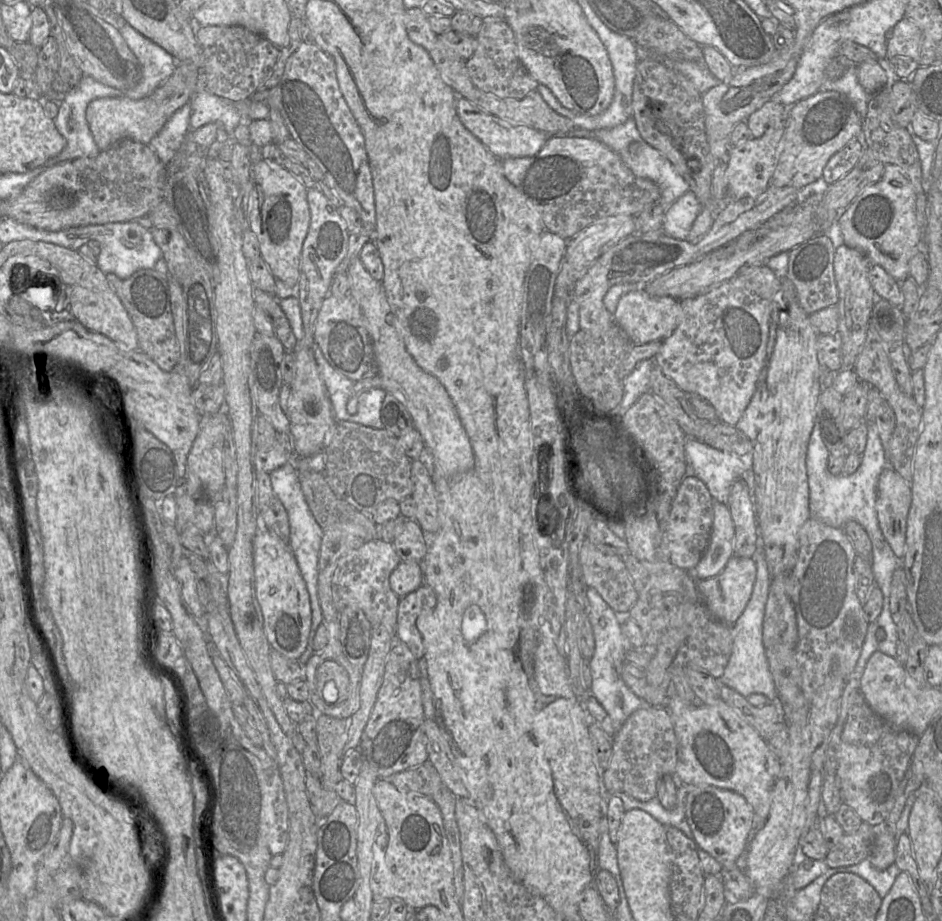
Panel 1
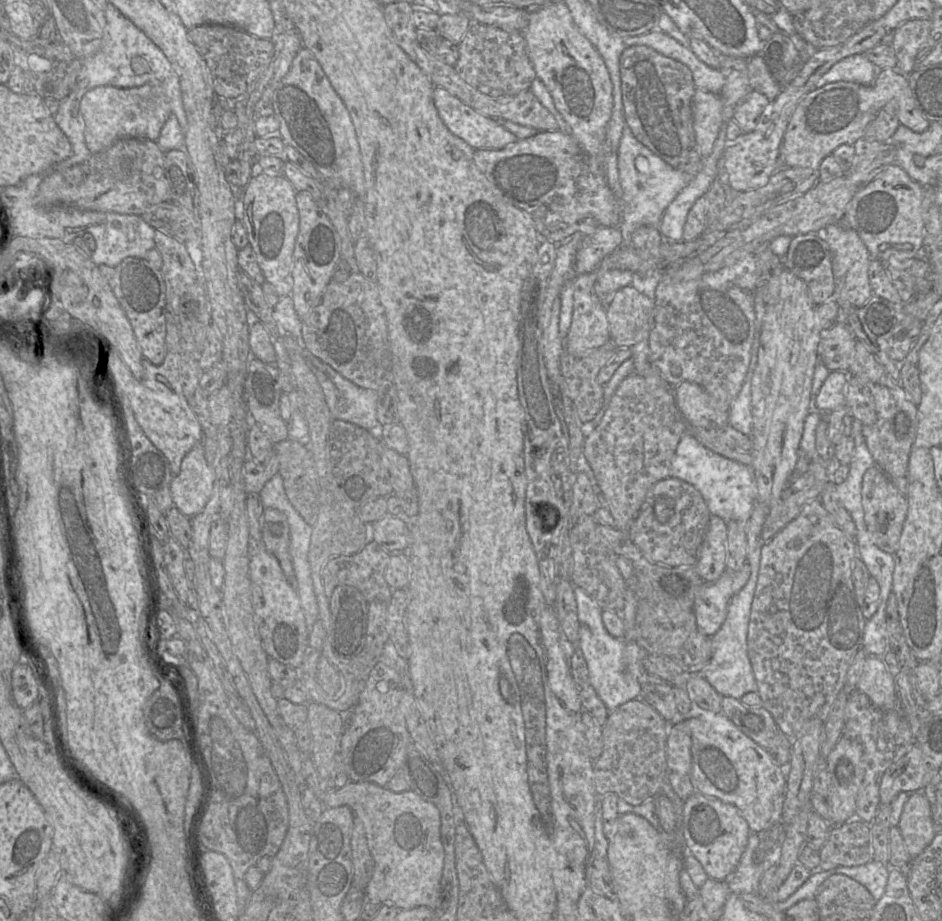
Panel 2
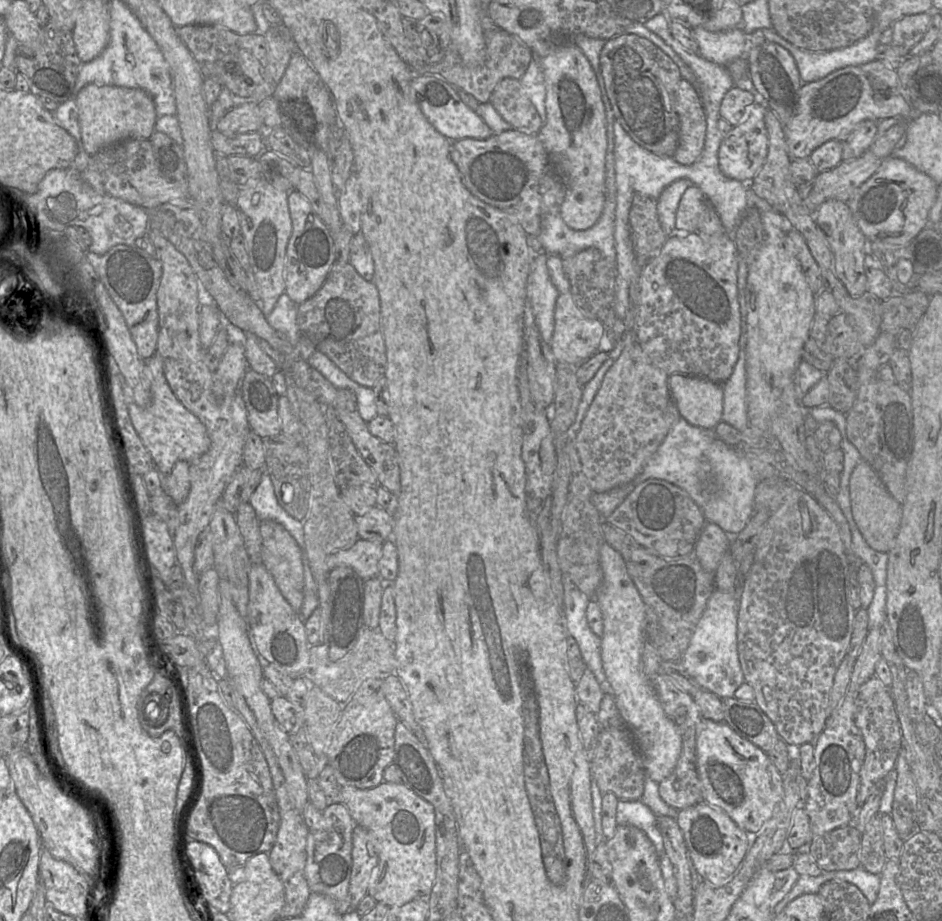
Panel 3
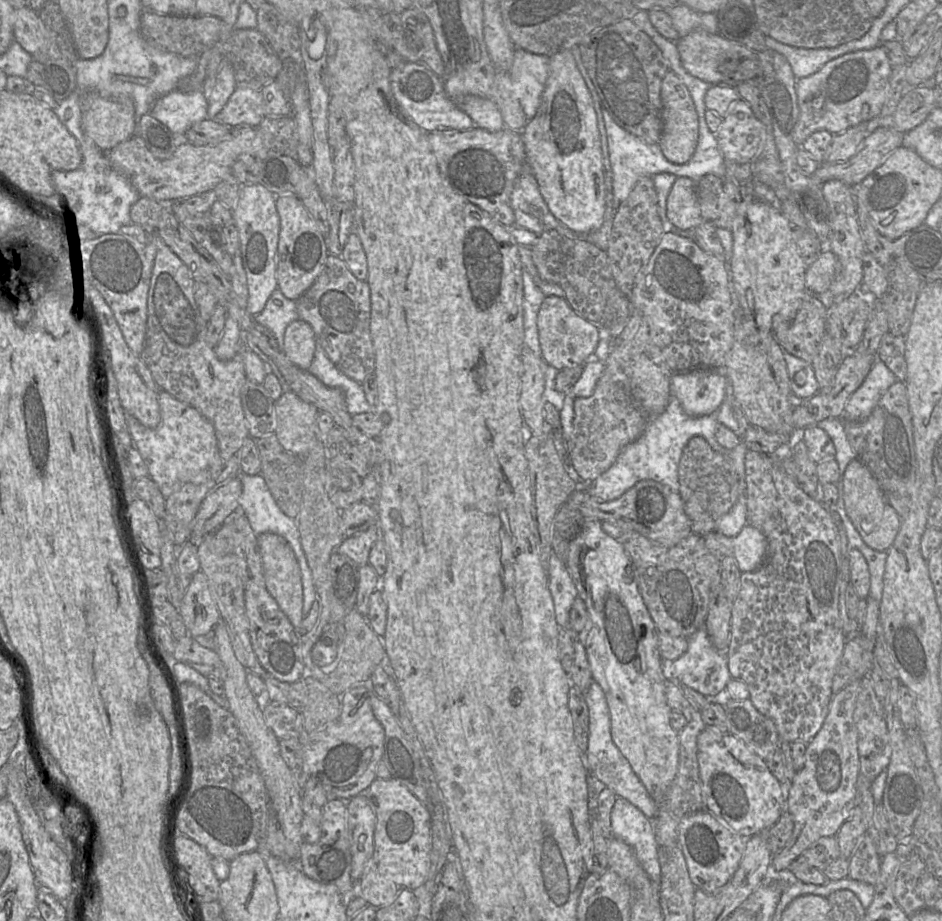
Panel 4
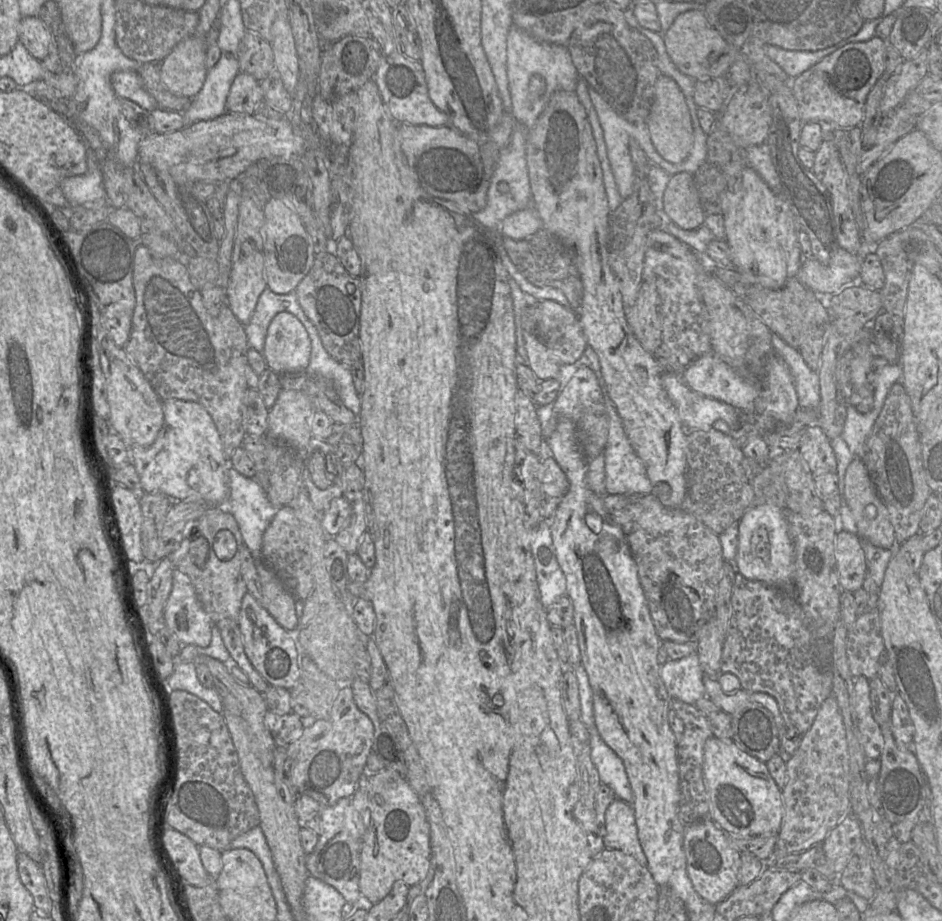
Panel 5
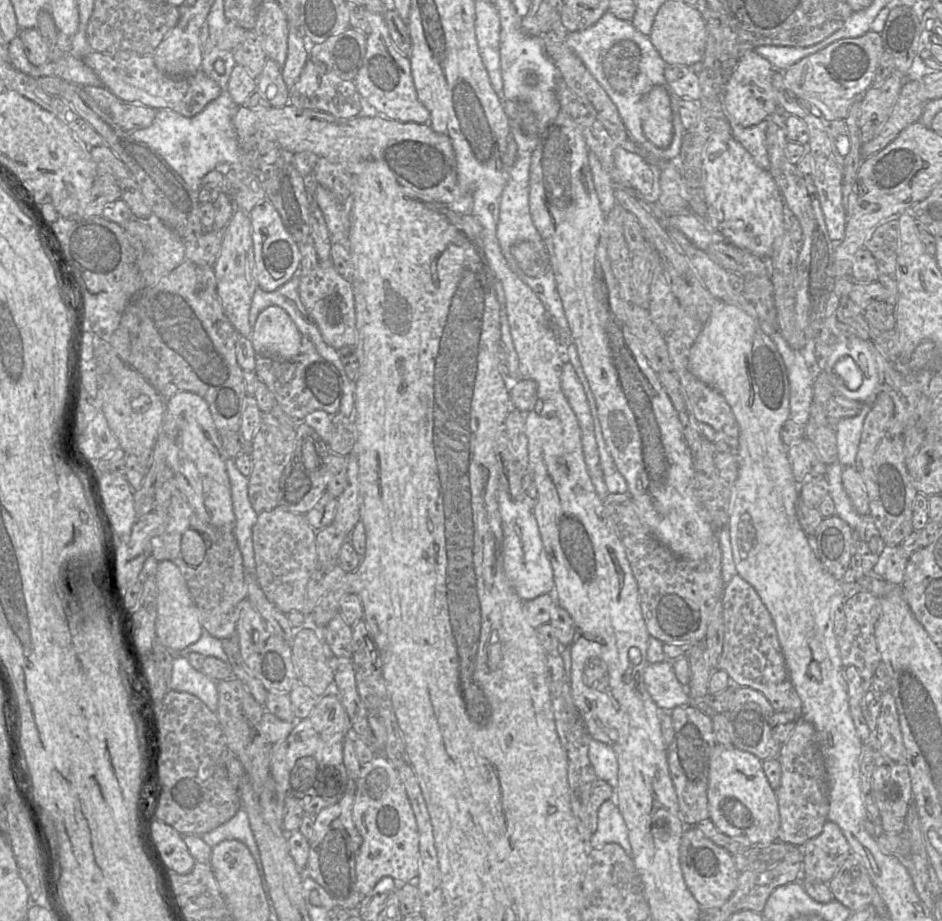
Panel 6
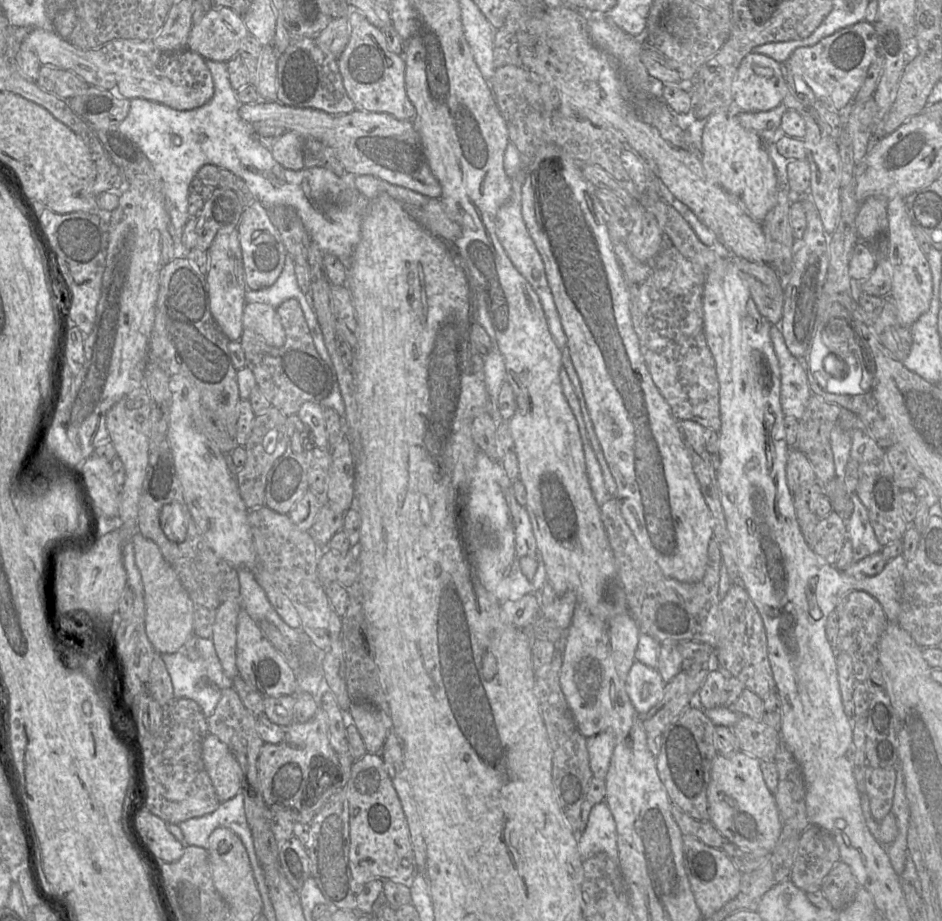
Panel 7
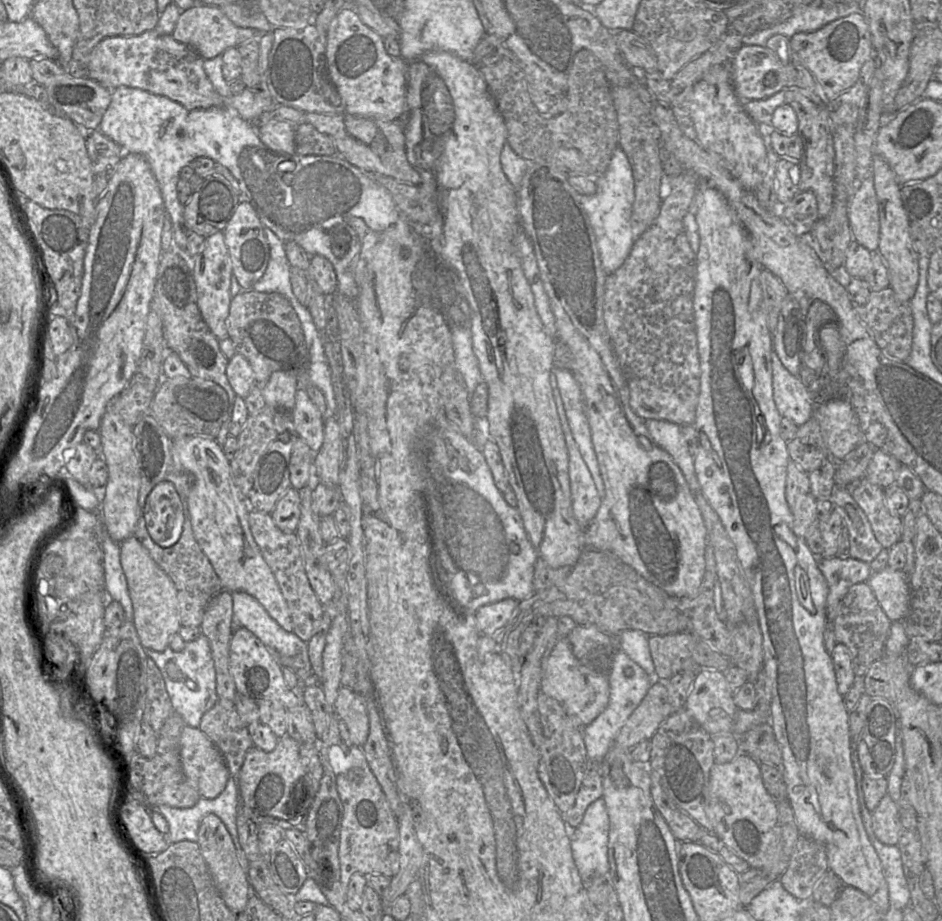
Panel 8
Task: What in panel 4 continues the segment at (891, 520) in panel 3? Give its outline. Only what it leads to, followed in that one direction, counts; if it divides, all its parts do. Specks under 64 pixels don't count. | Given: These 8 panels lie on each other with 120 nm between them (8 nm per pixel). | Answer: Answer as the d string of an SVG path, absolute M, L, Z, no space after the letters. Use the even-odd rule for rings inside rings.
M859 458L850 461L846 467L843 498L846 513L865 544L877 551L888 551L899 532L902 519L888 503L869 468Z

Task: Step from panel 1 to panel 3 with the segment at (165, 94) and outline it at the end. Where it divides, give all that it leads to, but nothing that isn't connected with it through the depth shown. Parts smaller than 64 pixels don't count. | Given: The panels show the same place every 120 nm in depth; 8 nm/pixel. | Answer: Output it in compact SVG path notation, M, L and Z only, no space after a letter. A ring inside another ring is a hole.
M88 84L76 97L82 144L87 154L128 139L149 139L158 118L152 97L142 89Z

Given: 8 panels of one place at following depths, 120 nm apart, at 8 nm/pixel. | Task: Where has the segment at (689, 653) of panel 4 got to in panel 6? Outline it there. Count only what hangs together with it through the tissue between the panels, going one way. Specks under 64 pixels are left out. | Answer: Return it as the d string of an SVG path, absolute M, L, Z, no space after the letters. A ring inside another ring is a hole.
M669 661L650 663L643 672L643 681L662 713L670 713L679 706L692 706L688 686L679 682Z

